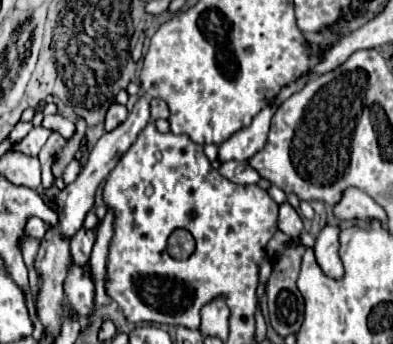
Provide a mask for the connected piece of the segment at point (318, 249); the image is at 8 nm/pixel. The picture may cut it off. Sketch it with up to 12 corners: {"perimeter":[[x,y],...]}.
{"perimeter":[[325,226],[313,250],[323,274],[341,280],[339,228]]}

